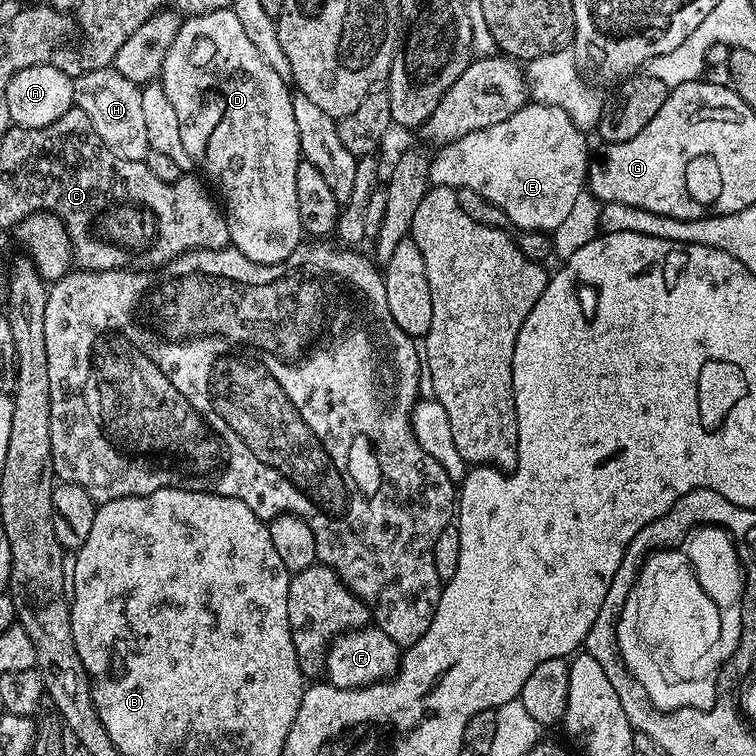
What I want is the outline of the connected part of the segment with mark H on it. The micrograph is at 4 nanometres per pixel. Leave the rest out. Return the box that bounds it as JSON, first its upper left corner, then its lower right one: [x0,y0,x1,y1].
[72,67,150,161]

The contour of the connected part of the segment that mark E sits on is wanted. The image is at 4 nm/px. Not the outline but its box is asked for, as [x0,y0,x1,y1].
[428,102,590,234]

